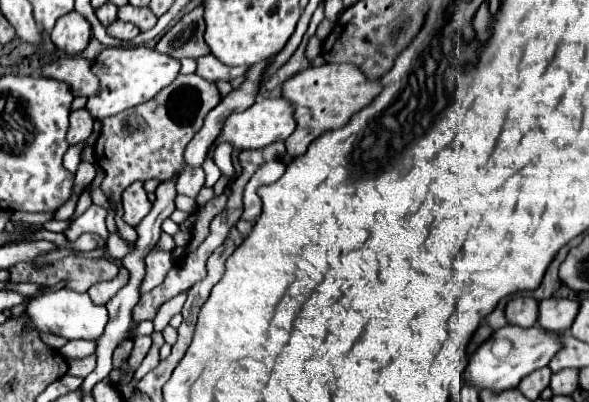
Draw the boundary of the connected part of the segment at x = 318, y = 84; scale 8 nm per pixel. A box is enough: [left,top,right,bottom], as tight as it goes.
[282,62,382,156]

